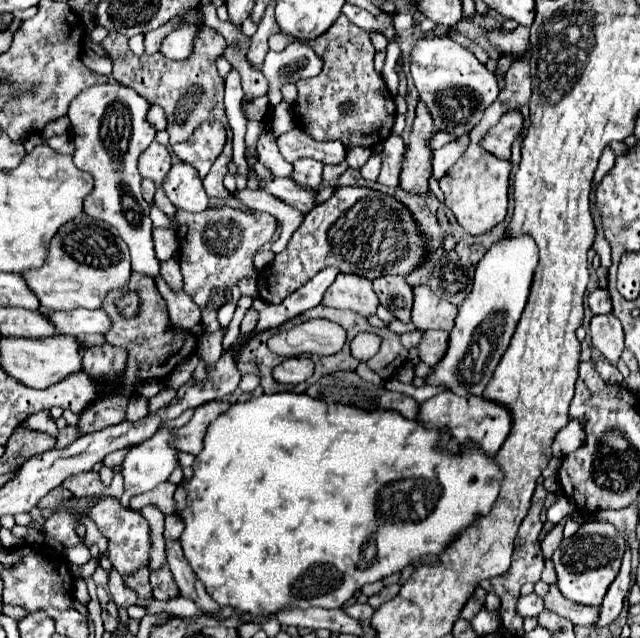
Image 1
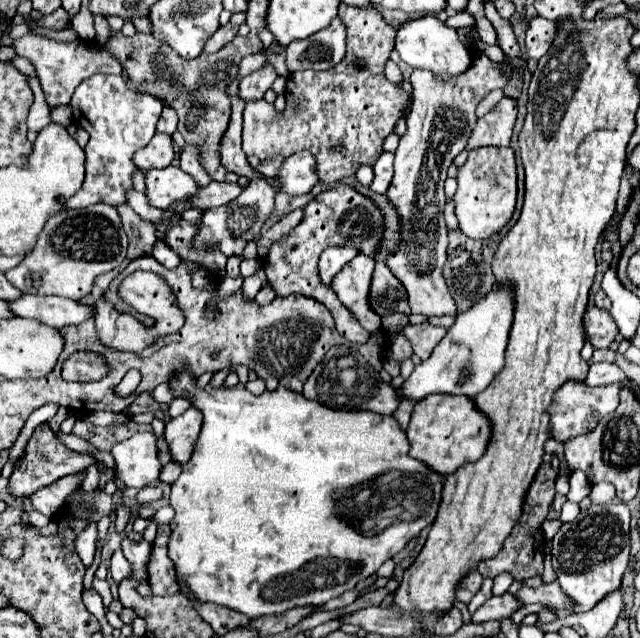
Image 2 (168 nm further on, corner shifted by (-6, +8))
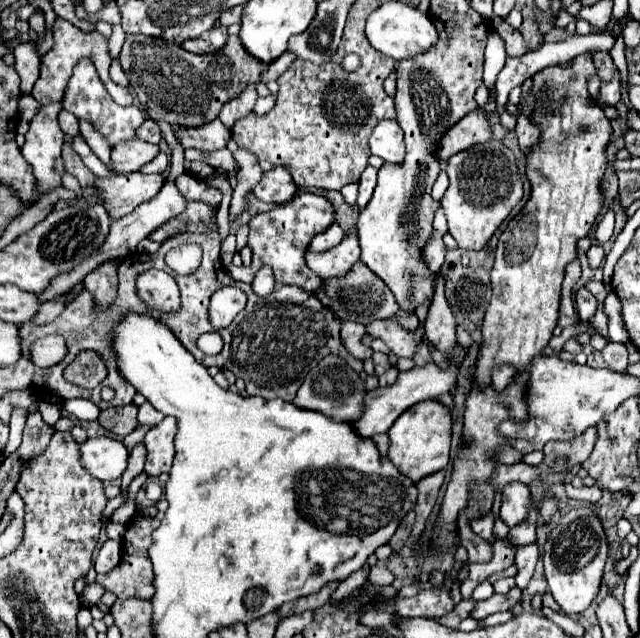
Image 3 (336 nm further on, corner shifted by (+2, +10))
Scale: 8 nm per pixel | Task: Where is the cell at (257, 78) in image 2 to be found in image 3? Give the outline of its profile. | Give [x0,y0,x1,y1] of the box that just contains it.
[218,84,258,128]

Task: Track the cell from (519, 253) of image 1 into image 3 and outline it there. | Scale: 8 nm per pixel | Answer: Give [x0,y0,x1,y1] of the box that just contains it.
[352,362,456,438]

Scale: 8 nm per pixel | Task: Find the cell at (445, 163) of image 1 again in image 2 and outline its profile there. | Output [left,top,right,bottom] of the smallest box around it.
[476,89,504,118]

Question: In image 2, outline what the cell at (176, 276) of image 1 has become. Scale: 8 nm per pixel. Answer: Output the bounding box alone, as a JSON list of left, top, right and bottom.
[118,204,156,258]

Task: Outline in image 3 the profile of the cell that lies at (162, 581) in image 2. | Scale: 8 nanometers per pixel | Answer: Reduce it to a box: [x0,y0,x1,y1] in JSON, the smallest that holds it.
[96,514,160,600]

